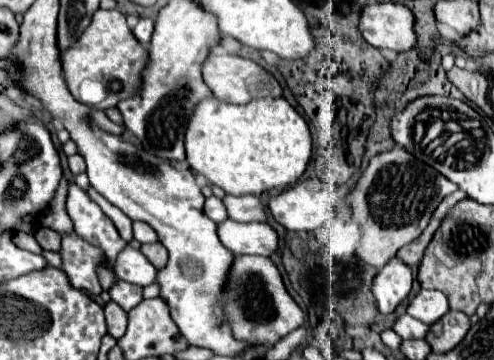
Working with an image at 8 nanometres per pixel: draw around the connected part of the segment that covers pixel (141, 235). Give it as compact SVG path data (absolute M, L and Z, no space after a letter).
M134 221L134 239L138 239L140 243L156 243L158 235L156 235L156 231L148 223Z

